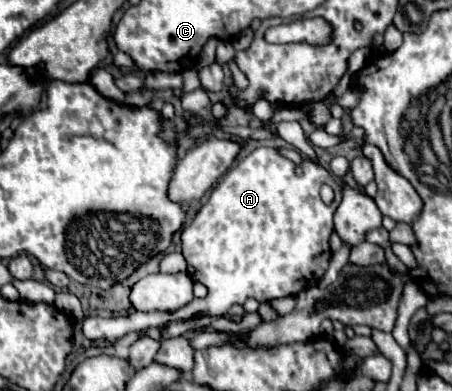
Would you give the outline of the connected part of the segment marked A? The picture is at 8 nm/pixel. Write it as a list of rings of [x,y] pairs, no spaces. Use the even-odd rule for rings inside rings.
[[[260,147],[252,151],[246,159],[234,165],[214,187],[208,203],[196,213],[192,223],[188,223],[182,231],[182,255],[188,263],[188,273],[192,279],[204,283],[208,287],[208,297],[194,299],[186,307],[176,313],[132,313],[130,317],[88,317],[82,325],[82,331],[88,339],[106,339],[114,343],[130,331],[146,329],[154,325],[164,325],[168,321],[182,321],[192,317],[196,311],[204,311],[210,315],[224,315],[234,303],[244,303],[248,297],[256,301],[274,301],[288,295],[298,295],[302,289],[312,287],[320,281],[330,263],[330,245],[328,239],[334,231],[334,211],[342,201],[342,183],[332,177],[322,165],[312,163],[310,159],[302,159],[302,171],[296,171],[296,165],[284,157],[280,157],[272,147]],[[328,183],[336,199],[328,207],[320,199],[320,187]]]

